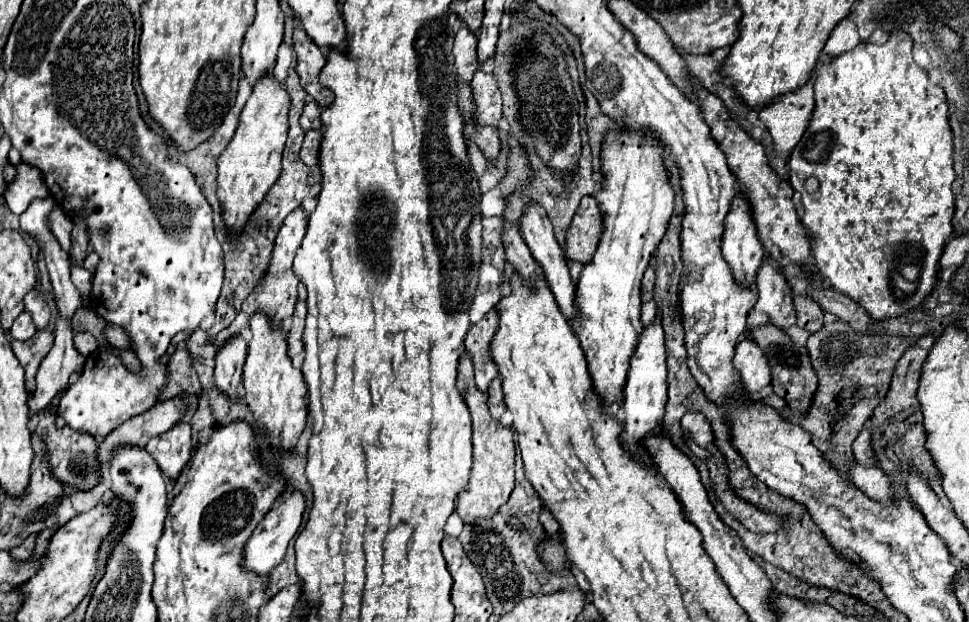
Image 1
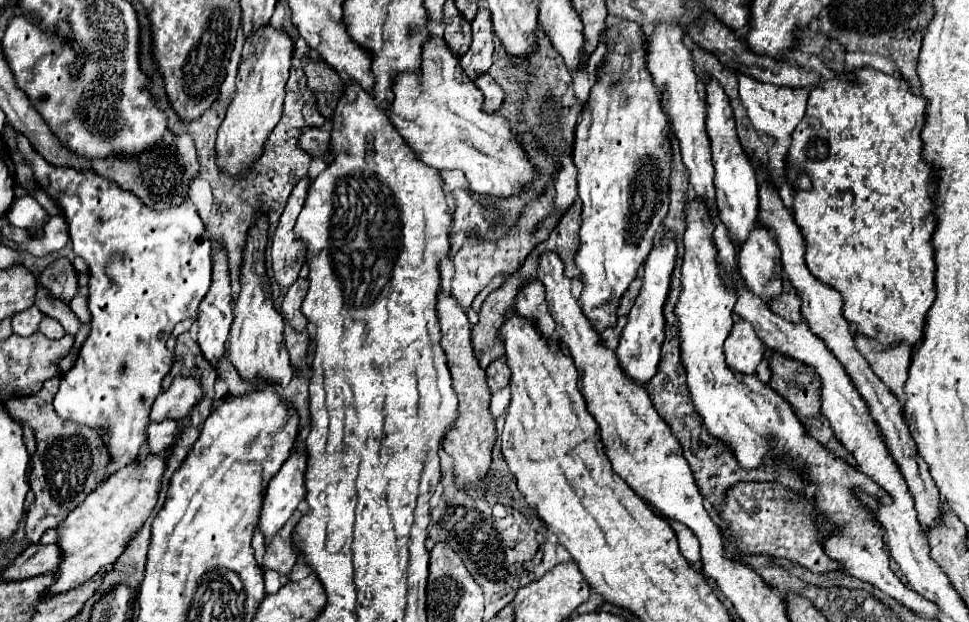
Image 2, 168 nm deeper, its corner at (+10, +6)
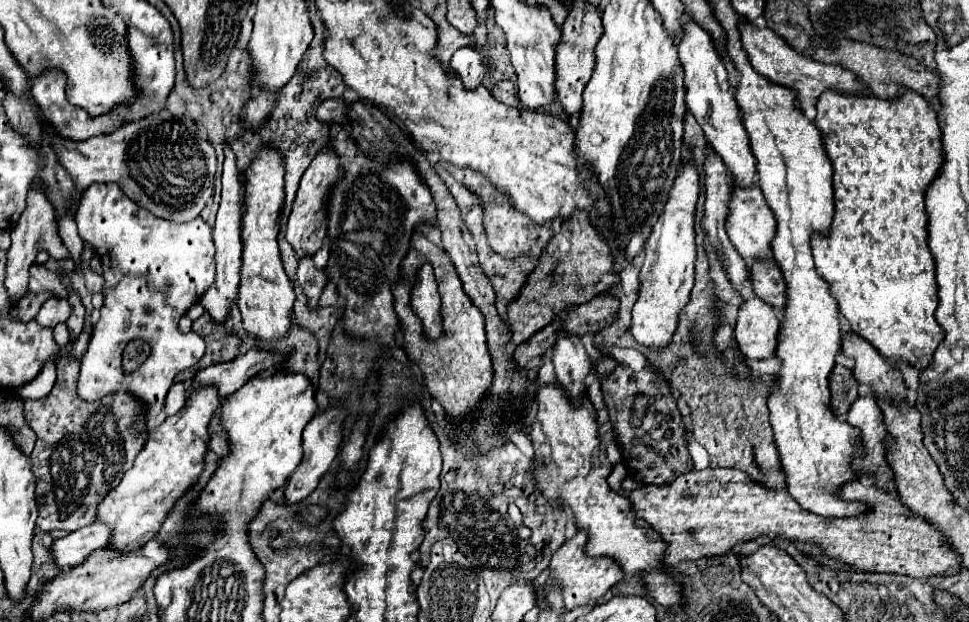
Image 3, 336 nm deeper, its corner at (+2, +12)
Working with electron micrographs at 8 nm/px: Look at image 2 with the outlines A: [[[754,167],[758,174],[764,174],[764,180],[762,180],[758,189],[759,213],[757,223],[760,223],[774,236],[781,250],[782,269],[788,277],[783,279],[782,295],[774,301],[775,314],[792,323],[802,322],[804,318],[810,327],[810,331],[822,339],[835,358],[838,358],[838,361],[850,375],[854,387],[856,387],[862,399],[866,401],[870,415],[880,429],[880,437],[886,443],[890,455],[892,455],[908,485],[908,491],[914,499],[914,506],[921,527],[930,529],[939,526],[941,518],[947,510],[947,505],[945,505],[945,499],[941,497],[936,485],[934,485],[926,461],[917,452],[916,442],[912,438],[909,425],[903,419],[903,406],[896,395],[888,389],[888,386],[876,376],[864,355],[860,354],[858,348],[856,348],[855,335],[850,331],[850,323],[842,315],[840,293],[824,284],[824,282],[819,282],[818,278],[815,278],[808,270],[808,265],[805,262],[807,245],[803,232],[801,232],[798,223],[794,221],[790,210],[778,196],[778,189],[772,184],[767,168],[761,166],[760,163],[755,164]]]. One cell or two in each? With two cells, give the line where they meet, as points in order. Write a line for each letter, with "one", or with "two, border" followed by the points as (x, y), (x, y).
A: two, border (787, 278), (800, 298), (800, 312), (803, 317)

